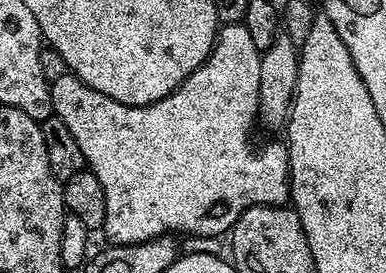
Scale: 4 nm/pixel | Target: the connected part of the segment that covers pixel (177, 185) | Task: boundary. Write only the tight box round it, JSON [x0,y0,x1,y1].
[50,22,291,247]

